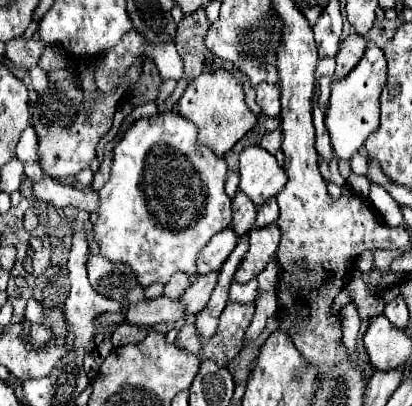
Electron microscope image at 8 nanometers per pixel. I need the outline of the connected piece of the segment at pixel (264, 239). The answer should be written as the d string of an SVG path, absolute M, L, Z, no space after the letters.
M275 222L271 226L253 228L249 232L249 250L243 256L239 270L235 272L235 280L247 282L251 278L257 278L259 272L263 272L263 268L267 266L267 262L275 256L279 240L281 240L281 230Z

